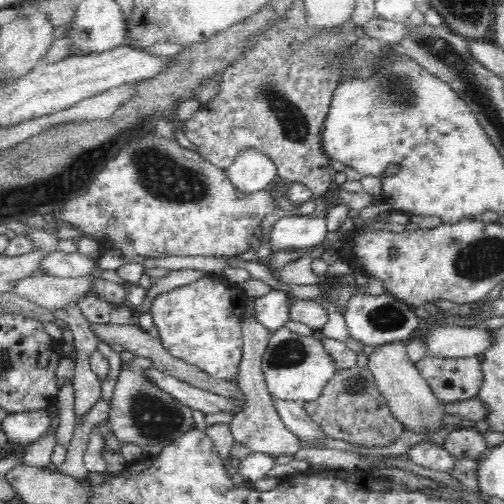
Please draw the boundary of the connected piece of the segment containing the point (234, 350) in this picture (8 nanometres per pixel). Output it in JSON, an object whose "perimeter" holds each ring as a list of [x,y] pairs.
{"perimeter":[[[206,274],[196,282],[158,294],[151,304],[153,322],[160,334],[162,344],[174,355],[188,364],[212,376],[235,382],[241,358],[243,357],[243,334],[241,321],[244,317],[248,297],[239,285],[230,283],[220,275]]]}

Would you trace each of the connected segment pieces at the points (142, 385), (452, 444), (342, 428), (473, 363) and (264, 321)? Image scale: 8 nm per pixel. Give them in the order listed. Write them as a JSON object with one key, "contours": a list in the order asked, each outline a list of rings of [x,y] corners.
{"contours":[[[[121,352],[122,368],[109,403],[110,412],[103,423],[105,430],[112,430],[121,443],[133,443],[139,447],[160,446],[164,448],[173,444],[178,438],[196,428],[189,406],[178,402],[164,390],[156,388],[141,368],[129,367],[127,362],[136,357],[132,352]]],[[[464,428],[450,433],[444,440],[446,449],[456,460],[464,458],[478,459],[487,449],[484,436],[474,429]]],[[[356,365],[338,370],[316,400],[305,401],[304,410],[316,425],[320,425],[326,437],[364,447],[389,447],[405,432],[392,416],[368,367]]],[[[428,354],[415,362],[415,367],[441,402],[474,399],[484,382],[481,362],[476,357],[446,358]]],[[[270,288],[268,294],[251,302],[259,323],[271,334],[280,330],[289,317],[289,302],[292,296],[284,291]]]]}

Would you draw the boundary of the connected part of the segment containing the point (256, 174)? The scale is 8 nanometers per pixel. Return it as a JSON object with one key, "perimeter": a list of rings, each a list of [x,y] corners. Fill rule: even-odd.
{"perimeter":[[[254,149],[239,152],[226,171],[234,187],[242,193],[263,190],[278,174],[276,163]]]}

